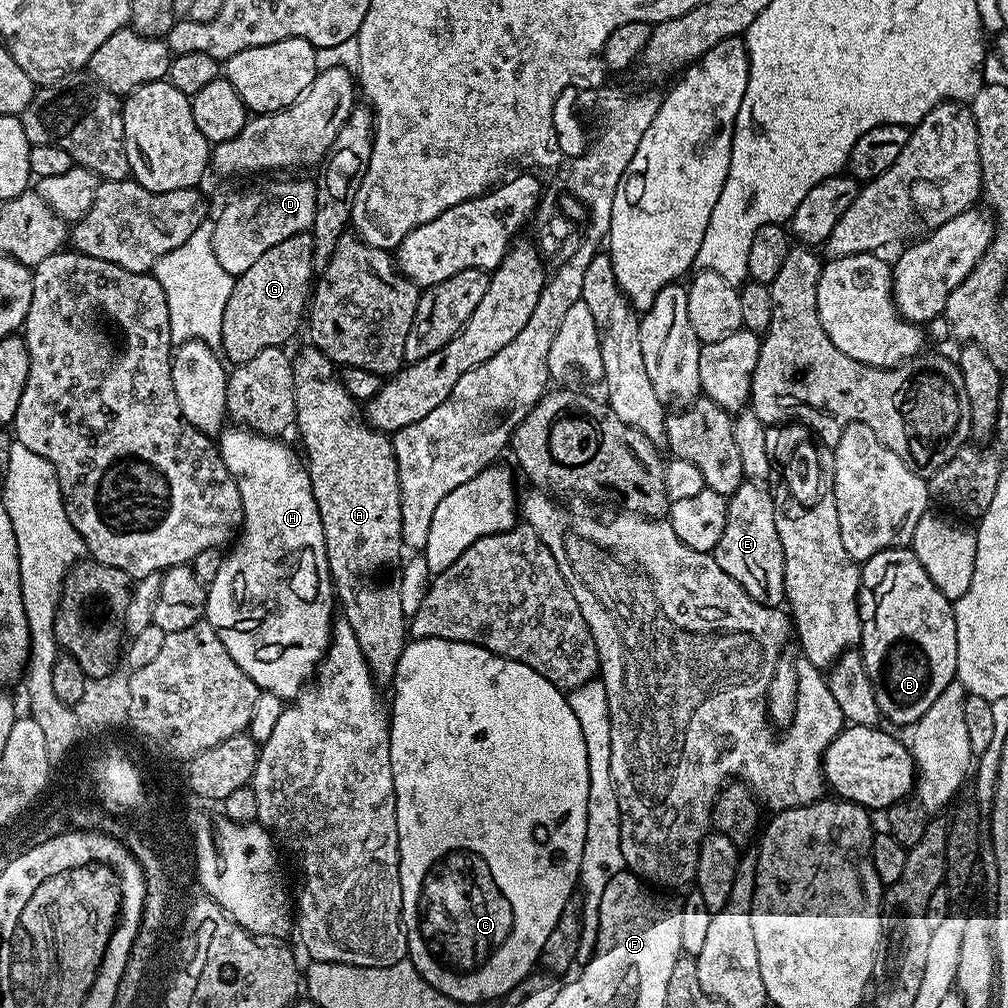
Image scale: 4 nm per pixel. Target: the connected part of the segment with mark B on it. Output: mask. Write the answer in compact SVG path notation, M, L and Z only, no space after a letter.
M908 546L887 548L863 561L859 599L862 601L862 627L858 652L872 679L881 717L892 724L916 725L938 694L956 679L958 634L953 601L946 599L942 590L930 582L930 574L922 570L922 562L918 562Z

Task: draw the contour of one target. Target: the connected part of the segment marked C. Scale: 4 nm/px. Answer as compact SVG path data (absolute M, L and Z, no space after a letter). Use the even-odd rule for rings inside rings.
M426 638L418 640L409 639L402 650L402 658L398 658L396 667L396 679L394 689L396 693L390 700L390 766L394 774L394 794L396 795L396 821L398 822L398 854L400 855L400 881L402 882L402 914L404 920L404 933L408 939L407 959L416 967L416 972L427 982L434 991L440 992L446 998L457 1000L462 1006L468 1004L480 1004L483 1000L499 1001L508 995L509 990L518 986L537 967L542 946L546 946L546 938L550 938L550 930L554 930L554 922L562 914L562 910L573 899L580 879L580 863L582 862L582 846L586 842L586 802L590 790L590 774L586 762L586 742L582 734L582 726L578 726L578 718L574 718L574 710L568 705L567 695L556 685L550 683L538 670L534 670L529 664L523 664L517 660L511 660L500 656L497 652L486 650L477 644L467 644L461 640L447 640L446 638Z

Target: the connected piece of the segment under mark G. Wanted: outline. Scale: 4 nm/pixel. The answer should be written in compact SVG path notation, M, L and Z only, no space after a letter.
M311 231L299 232L296 236L286 238L286 242L278 242L250 270L235 277L230 302L226 302L226 314L222 314L222 349L229 365L235 366L250 362L257 354L267 348L278 348L287 345L287 340L300 328L300 319L305 319L306 305L314 288L314 269L312 256Z

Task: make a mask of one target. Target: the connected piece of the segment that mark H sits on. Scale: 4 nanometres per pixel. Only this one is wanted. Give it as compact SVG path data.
M243 426L225 427L218 437L222 462L226 462L226 470L230 470L242 494L244 523L238 539L231 545L232 553L224 556L224 564L214 582L207 585L206 623L216 629L230 658L242 666L257 688L274 694L279 700L291 702L313 679L318 665L325 659L328 645L332 643L334 589L328 569L324 527L308 469L301 457L296 457L282 441L261 436Z

